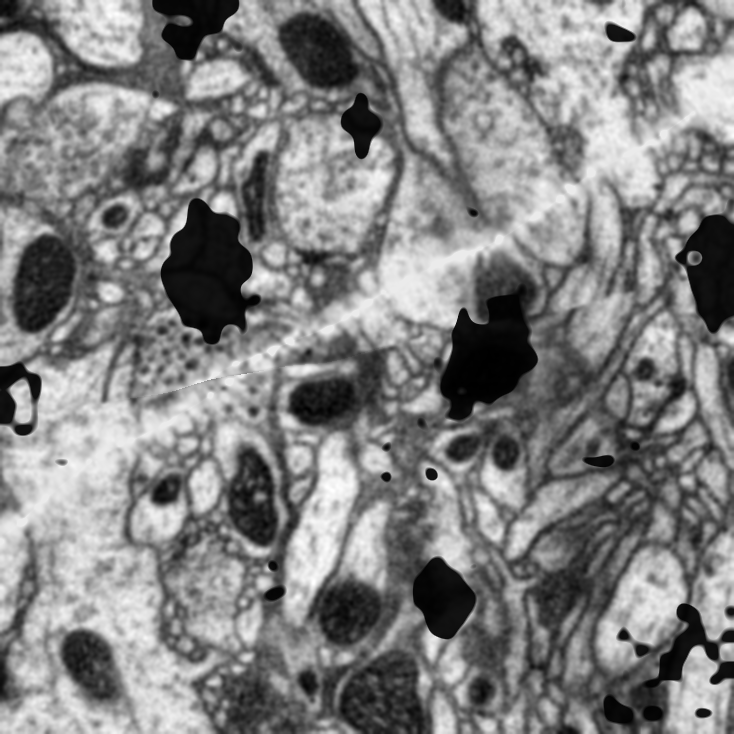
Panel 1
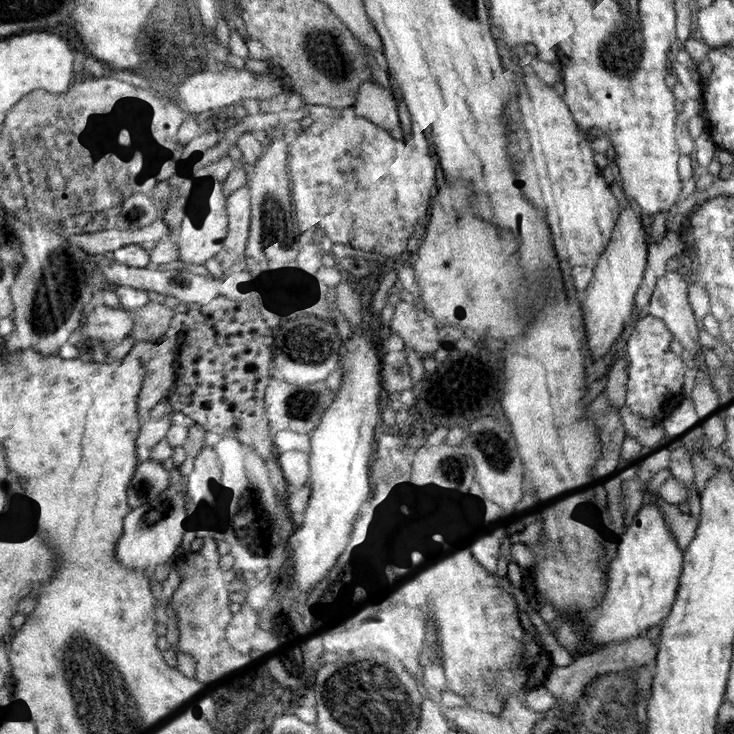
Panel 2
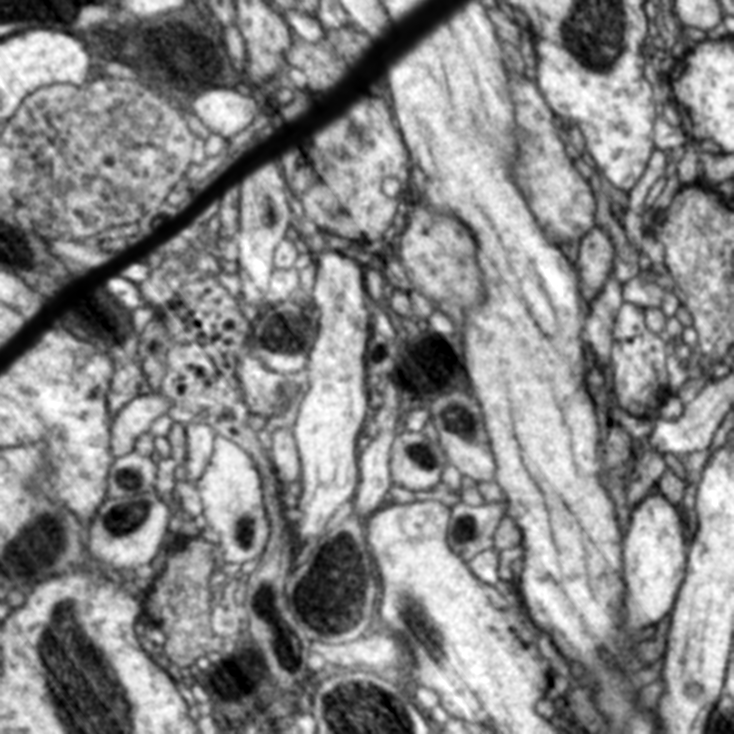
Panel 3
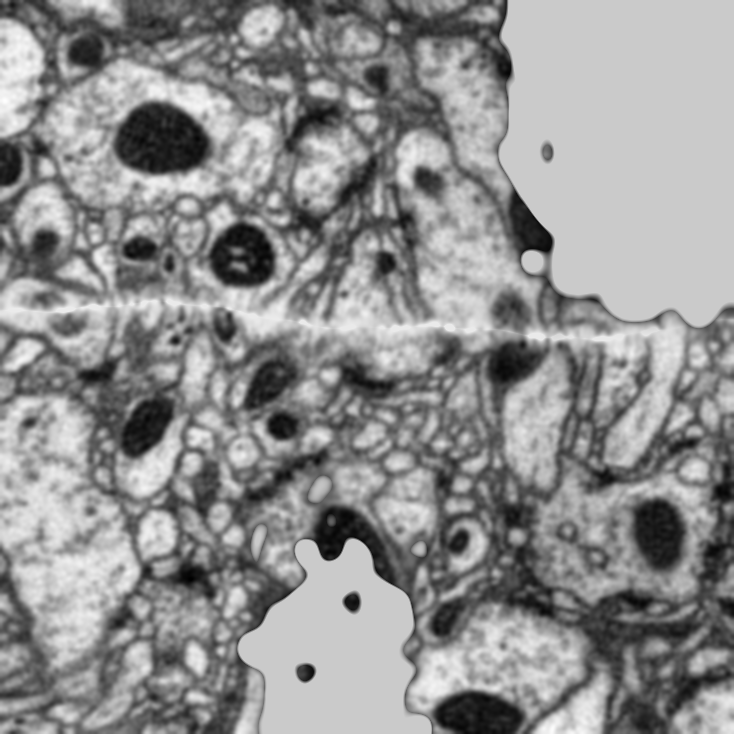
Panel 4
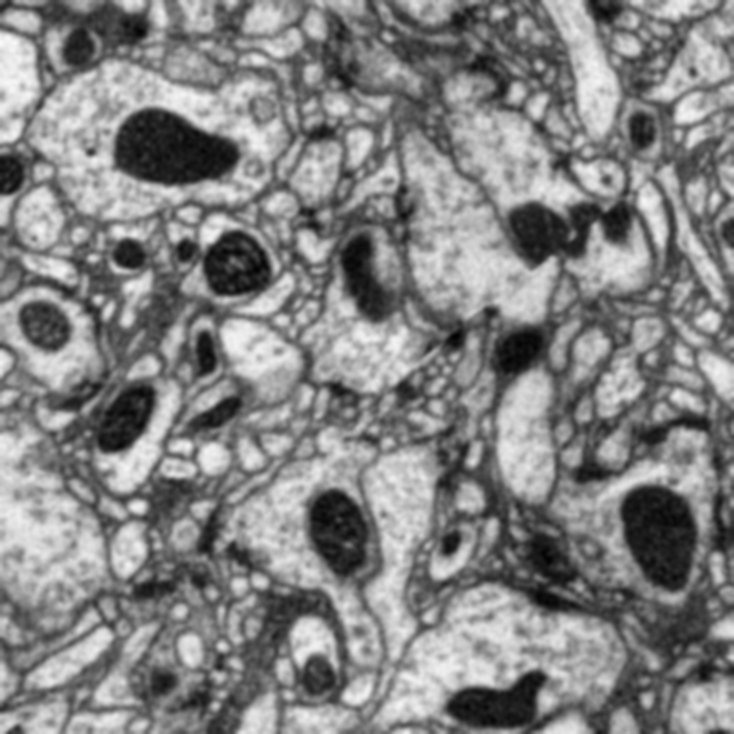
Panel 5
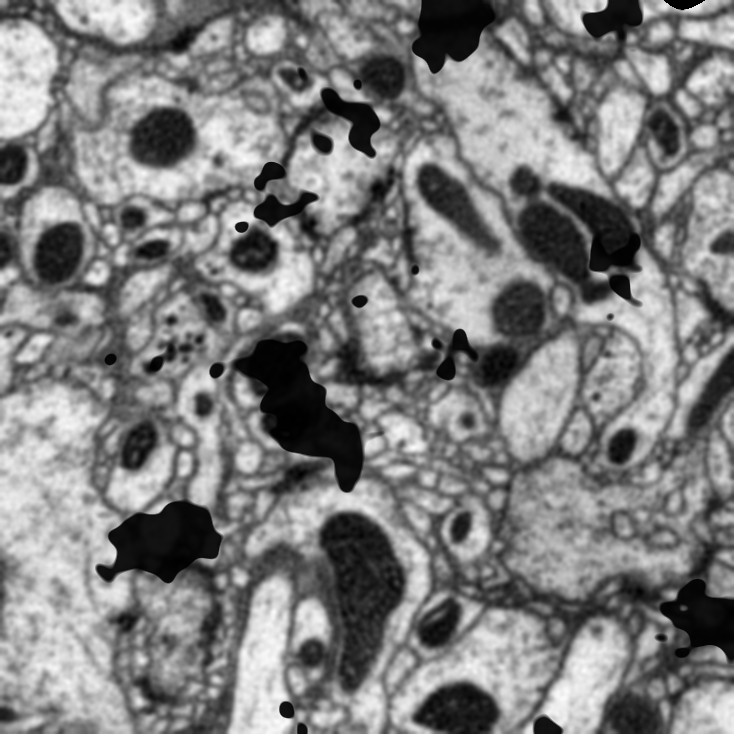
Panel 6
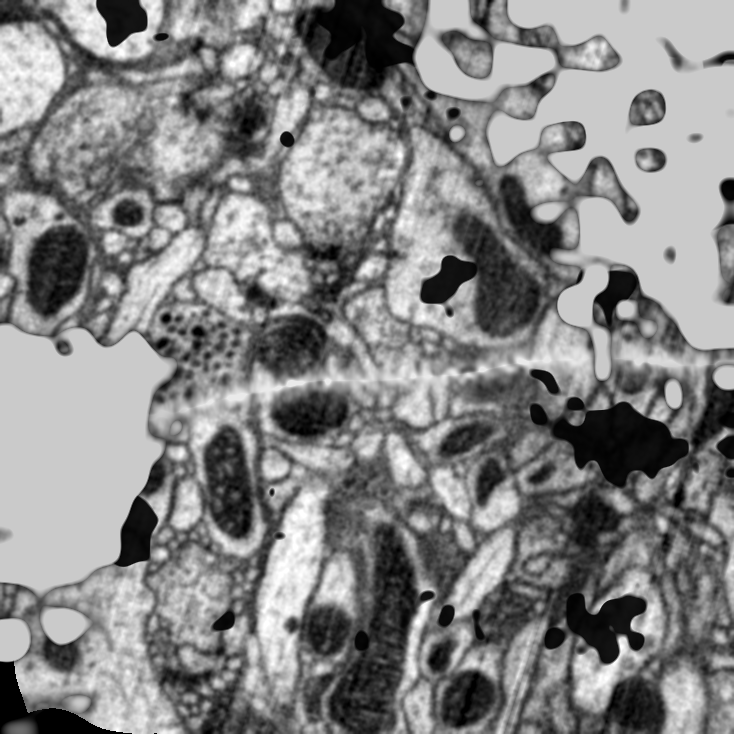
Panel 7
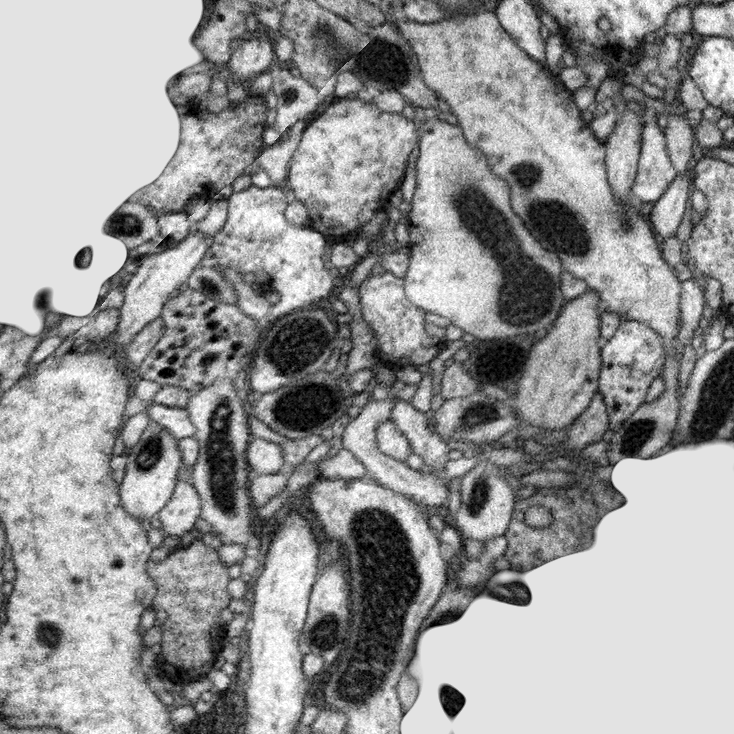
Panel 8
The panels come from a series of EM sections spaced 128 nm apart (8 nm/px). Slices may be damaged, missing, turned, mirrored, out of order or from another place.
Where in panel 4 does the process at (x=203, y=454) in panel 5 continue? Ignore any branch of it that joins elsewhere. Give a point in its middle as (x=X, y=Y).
(x=244, y=452)

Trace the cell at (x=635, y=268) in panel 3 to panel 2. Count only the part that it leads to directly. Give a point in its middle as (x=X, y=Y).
(x=672, y=244)

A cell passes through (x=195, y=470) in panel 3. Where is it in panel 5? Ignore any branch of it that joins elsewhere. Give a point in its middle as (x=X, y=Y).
(x=130, y=550)

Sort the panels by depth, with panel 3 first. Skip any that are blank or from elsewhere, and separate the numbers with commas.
3, 2, 1, 7, 8, 6, 4, 5

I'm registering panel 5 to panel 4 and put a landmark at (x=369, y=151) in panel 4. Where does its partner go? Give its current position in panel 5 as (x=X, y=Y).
(x=367, y=159)

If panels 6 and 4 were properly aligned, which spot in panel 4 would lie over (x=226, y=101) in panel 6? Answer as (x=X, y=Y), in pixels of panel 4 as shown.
(x=218, y=101)

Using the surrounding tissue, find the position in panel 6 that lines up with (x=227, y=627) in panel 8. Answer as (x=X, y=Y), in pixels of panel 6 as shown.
(x=218, y=636)

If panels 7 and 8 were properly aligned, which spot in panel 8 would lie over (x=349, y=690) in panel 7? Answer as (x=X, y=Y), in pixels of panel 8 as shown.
(x=351, y=682)

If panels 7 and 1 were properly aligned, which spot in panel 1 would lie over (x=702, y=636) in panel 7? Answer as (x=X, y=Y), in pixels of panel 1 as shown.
(x=717, y=630)

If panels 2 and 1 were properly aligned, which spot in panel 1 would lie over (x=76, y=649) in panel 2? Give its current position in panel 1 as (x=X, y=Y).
(x=81, y=634)

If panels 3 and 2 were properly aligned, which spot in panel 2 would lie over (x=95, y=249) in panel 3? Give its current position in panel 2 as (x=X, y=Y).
(x=73, y=239)

